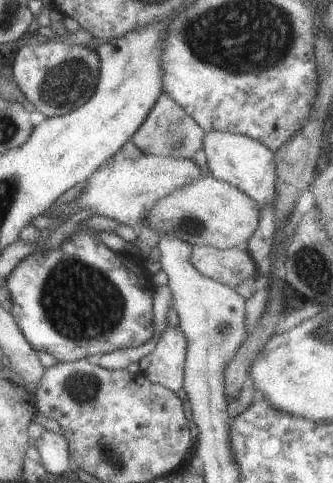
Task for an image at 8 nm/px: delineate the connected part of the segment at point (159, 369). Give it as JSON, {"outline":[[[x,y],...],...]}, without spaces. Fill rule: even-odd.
{"outline":[[[180,324],[169,325],[154,344],[153,352],[138,360],[140,375],[153,384],[178,392],[184,382],[186,340]]]}

